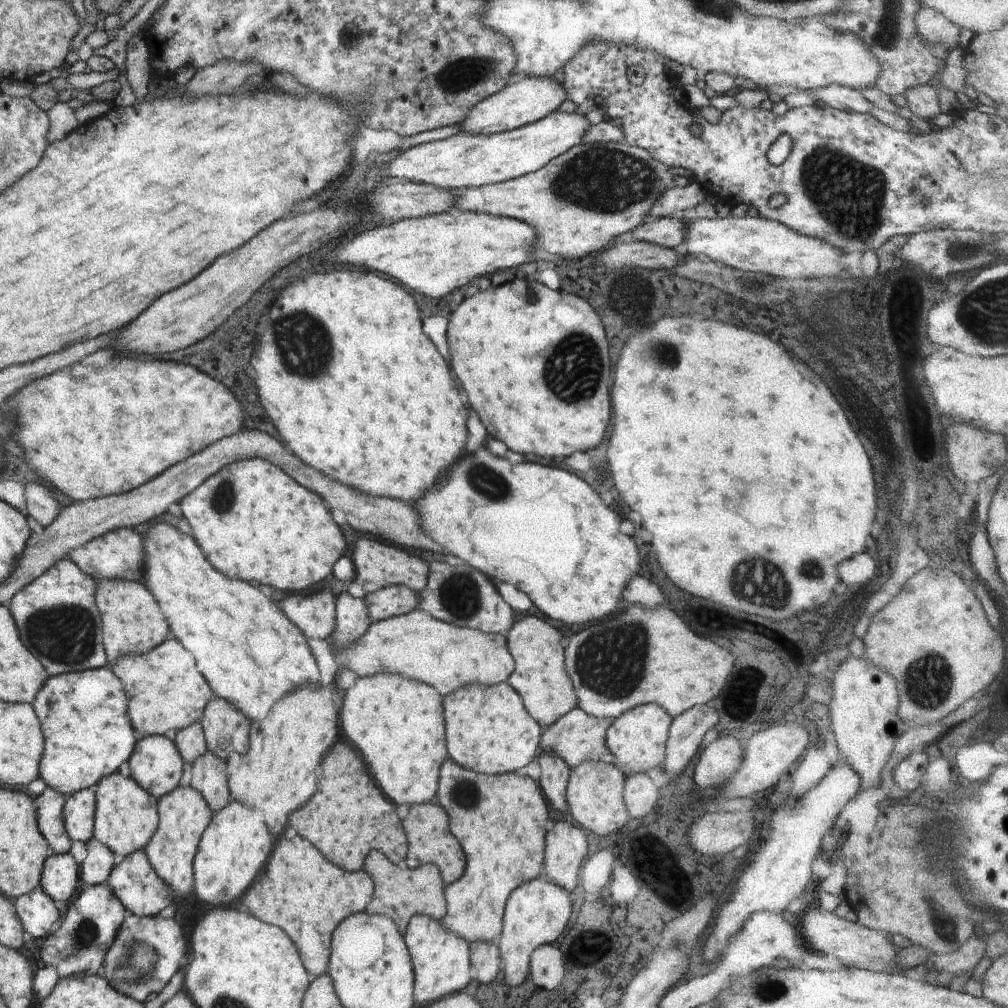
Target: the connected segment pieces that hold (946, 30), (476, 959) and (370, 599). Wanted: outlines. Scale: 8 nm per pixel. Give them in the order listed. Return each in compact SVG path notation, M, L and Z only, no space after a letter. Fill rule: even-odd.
M921 6L915 17L917 32L932 48L936 43L944 43L948 52L958 46L959 28L935 9Z
M496 942L470 943L470 963L478 983L489 984L502 971L502 961Z
M393 585L380 591L364 594L365 604L372 621L390 619L405 613L410 613L418 607L416 593L404 586Z

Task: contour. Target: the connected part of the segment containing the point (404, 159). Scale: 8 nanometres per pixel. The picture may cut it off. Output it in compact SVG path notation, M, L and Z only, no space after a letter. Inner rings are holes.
M556 110L533 124L504 133L472 135L460 130L445 140L411 147L392 163L381 166L381 169L388 177L404 178L412 183L457 193L460 189L499 184L538 171L554 158L579 145L589 126L590 122L585 116Z

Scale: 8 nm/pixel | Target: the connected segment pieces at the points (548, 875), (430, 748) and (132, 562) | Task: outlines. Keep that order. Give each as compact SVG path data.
M569 819L551 823L545 837L544 872L541 880L572 893L588 853L586 834Z
M379 673L375 676L358 678L351 689L344 692L343 712L339 714L340 730L360 750L374 780L382 792L396 804L427 804L436 798L440 766L446 760L445 717L442 698L426 684L404 679L402 676Z
M120 528L112 530L106 535L93 539L88 542L84 547L77 547L67 555L72 562L79 566L82 572L86 573L93 580L124 580L124 581L140 581L143 582L145 576L145 538L134 532L133 529Z

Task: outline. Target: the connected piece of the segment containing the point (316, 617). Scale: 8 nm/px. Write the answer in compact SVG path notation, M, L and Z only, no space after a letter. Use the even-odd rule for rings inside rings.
M330 590L316 594L288 594L280 610L306 638L328 639L335 630L336 598Z

